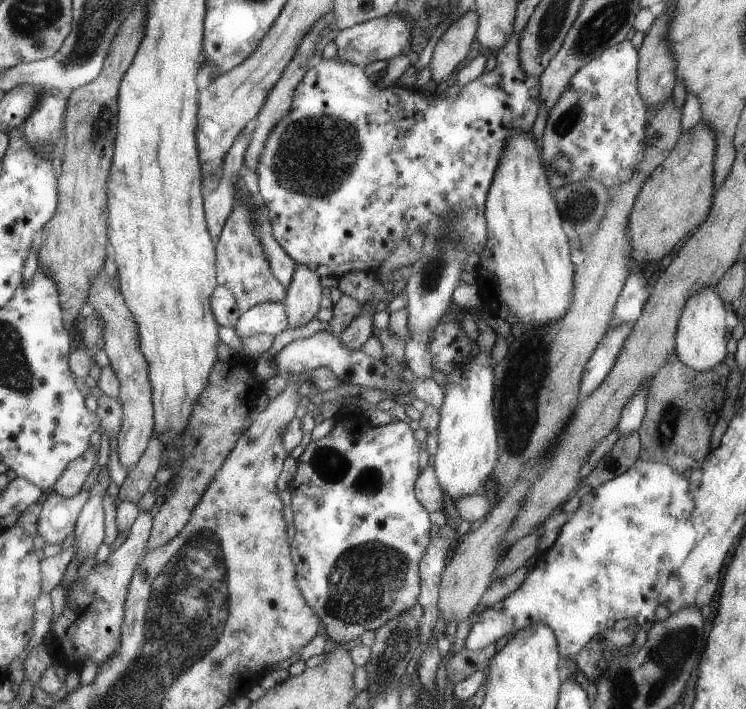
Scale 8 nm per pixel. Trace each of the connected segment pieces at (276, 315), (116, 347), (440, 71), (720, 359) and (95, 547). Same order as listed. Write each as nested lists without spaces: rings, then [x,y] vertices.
[[[285,301],[265,302],[243,312],[235,324],[235,331],[238,338],[250,338],[260,333],[276,337],[288,326],[289,317]]]
[[[108,276],[94,280],[94,286],[90,290],[88,300],[88,311],[102,314],[105,328],[106,348],[105,352],[110,360],[110,366],[116,373],[120,382],[118,389],[118,399],[120,406],[124,410],[122,418],[122,430],[118,434],[118,459],[126,470],[132,470],[150,442],[155,424],[155,411],[153,407],[152,381],[149,379],[149,361],[146,360],[145,353],[141,351],[141,333],[137,320],[130,312],[125,303],[124,296],[108,282]]]
[[[473,6],[465,16],[460,16],[454,24],[450,24],[450,28],[447,28],[442,38],[436,42],[428,68],[437,85],[449,80],[450,74],[455,72],[462,60],[472,52],[470,46],[476,39],[478,18],[478,11]]]
[[[716,287],[702,288],[686,303],[685,310],[677,326],[676,354],[682,364],[698,372],[712,371],[718,364],[724,363],[728,353],[726,336],[726,310]]]
[[[104,470],[97,478],[95,485],[92,486],[94,496],[86,504],[86,508],[82,511],[81,518],[78,521],[75,530],[78,542],[76,558],[82,557],[80,565],[86,559],[96,555],[104,544],[104,538],[106,538],[106,506],[104,506],[104,500],[106,500],[106,490],[108,490],[110,482],[110,471]]]

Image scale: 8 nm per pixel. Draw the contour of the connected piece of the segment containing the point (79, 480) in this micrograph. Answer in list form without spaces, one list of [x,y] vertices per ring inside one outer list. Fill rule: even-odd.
[[[93,445],[90,446],[89,452],[66,470],[62,478],[53,486],[53,490],[66,498],[74,498],[76,494],[80,494],[98,464],[99,450],[100,447],[95,449]]]

